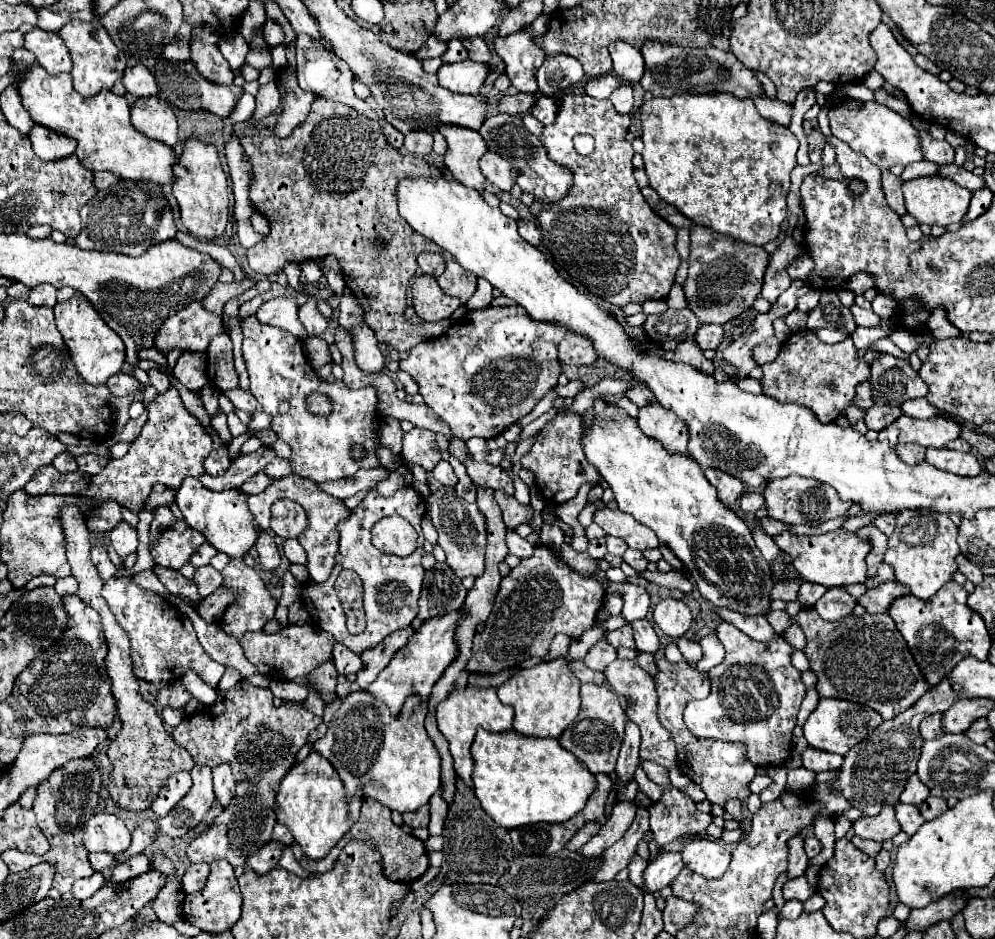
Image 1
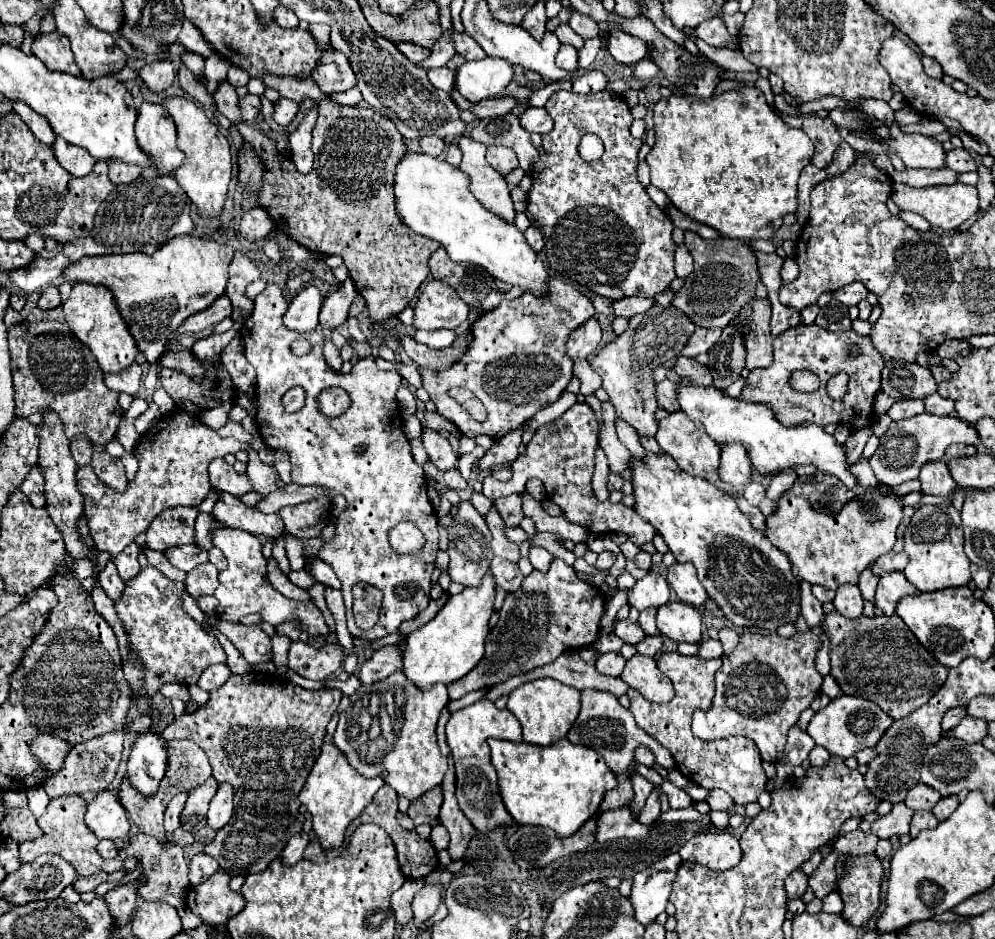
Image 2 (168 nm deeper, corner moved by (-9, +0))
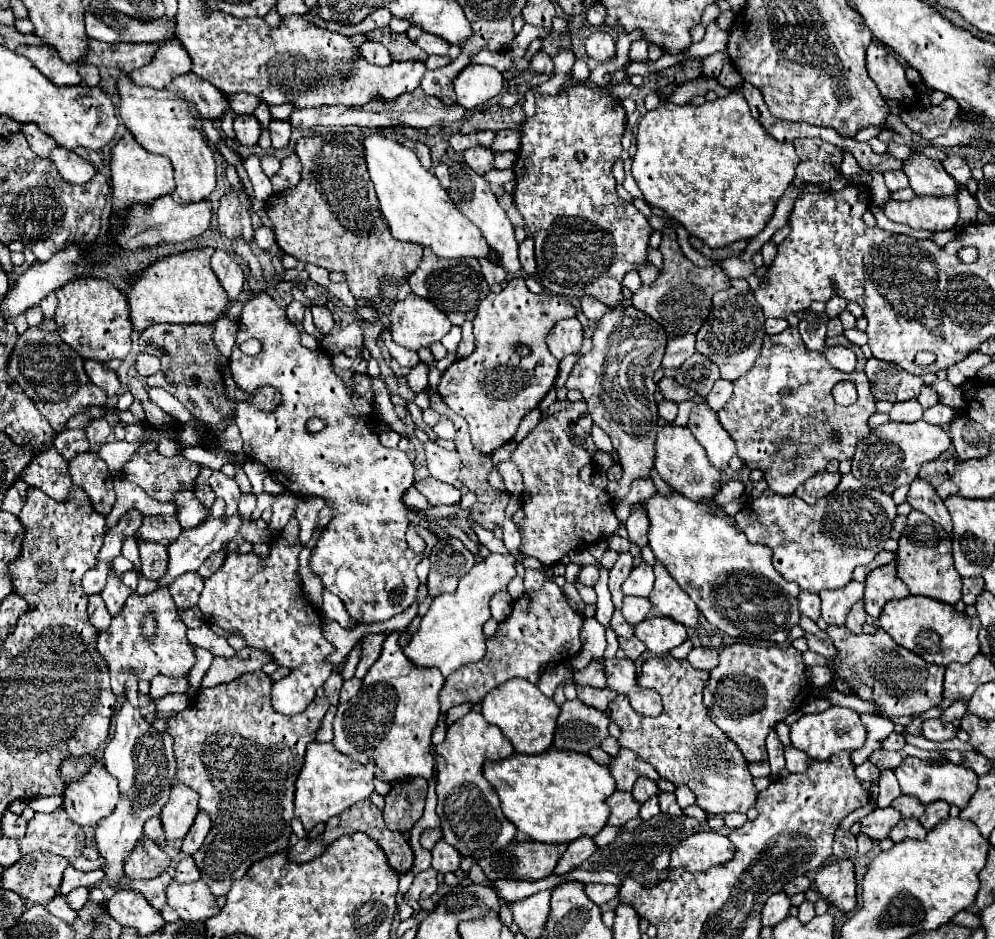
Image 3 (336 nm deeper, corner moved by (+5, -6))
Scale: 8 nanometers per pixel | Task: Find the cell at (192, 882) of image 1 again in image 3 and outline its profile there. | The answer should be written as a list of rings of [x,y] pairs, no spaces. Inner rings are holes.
[[[190,856],[178,862],[174,874],[176,874],[174,878],[176,878],[178,882],[194,882],[194,880],[200,878],[200,872],[198,872],[198,868],[196,868],[196,864],[194,864],[194,860],[192,860]]]

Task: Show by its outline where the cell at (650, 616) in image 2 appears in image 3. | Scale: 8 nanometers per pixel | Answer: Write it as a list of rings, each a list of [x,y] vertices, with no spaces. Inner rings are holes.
[[[624,596],[622,600],[622,614],[626,616],[626,620],[630,624],[638,624],[646,618],[648,610],[650,610],[650,600],[648,598],[640,598],[640,596]]]

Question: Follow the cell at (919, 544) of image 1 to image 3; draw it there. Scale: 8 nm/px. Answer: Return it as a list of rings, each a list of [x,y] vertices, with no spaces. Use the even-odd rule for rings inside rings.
[[[912,510],[908,516],[906,530],[902,538],[898,540],[898,552],[896,552],[896,562],[898,562],[898,578],[908,586],[912,594],[928,596],[946,604],[956,604],[960,600],[960,588],[962,588],[962,578],[954,568],[952,560],[952,542],[946,536],[944,528],[930,520],[926,514]]]

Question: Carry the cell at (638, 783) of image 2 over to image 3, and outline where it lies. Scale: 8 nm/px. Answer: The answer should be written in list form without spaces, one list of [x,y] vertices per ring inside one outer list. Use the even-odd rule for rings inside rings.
[[[620,748],[610,758],[610,772],[616,778],[616,788],[626,790],[626,792],[630,792],[630,788],[638,776],[648,776],[652,780],[660,778],[650,764],[640,760],[640,756],[628,748]]]

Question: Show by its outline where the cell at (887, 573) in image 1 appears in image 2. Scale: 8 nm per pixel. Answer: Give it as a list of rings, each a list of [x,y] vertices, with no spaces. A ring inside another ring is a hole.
[[[888,552],[888,554],[880,556],[880,558],[874,562],[872,570],[874,570],[876,576],[880,576],[880,574],[894,572],[894,570],[904,570],[906,564],[908,564],[908,556],[906,556],[904,552],[898,552],[898,554],[896,554],[896,552]]]

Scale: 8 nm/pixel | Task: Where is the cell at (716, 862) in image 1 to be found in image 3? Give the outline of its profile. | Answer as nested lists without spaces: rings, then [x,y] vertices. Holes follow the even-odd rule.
[[[696,832],[672,852],[670,868],[684,868],[688,872],[708,870],[710,866],[728,862],[734,852],[736,848],[728,836],[718,832]]]

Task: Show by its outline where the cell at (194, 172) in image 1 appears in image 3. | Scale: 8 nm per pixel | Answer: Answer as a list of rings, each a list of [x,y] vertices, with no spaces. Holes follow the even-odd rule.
[[[120,72],[116,80],[118,96],[120,96],[120,118],[136,142],[154,154],[162,154],[170,158],[176,172],[176,190],[172,198],[180,204],[200,202],[216,186],[216,164],[214,152],[208,146],[202,132],[196,128],[196,120],[190,112],[186,100],[182,100],[176,92],[170,90],[154,90],[148,86],[138,86],[132,78]]]

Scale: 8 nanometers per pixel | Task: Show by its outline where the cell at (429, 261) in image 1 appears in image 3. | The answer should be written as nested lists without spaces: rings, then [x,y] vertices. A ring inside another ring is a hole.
[[[424,248],[424,258],[418,264],[418,268],[410,274],[408,286],[416,296],[430,300],[436,308],[440,308],[454,326],[462,326],[466,320],[474,320],[480,300],[490,292],[490,286],[482,276],[478,260],[474,258],[446,260],[436,256],[430,248]]]

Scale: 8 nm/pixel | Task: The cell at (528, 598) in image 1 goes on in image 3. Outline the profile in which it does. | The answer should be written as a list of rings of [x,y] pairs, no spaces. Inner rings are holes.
[[[546,580],[542,590],[526,592],[520,600],[514,602],[512,614],[498,624],[496,636],[486,642],[486,656],[476,664],[458,668],[446,678],[446,684],[440,692],[442,712],[448,712],[452,706],[464,702],[480,704],[492,688],[510,678],[524,678],[532,684],[538,684],[540,672],[546,664],[566,662],[580,652],[582,622],[584,618],[568,606],[562,590],[554,582]]]

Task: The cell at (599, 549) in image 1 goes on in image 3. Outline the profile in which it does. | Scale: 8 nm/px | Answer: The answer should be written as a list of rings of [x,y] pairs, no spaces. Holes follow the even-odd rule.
[[[584,566],[578,582],[584,586],[594,586],[598,582],[598,568],[596,566]]]

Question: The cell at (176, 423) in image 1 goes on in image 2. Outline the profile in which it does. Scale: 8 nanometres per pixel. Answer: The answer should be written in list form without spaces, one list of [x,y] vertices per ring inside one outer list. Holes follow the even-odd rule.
[[[174,408],[166,412],[146,434],[140,436],[134,454],[138,458],[138,472],[126,490],[120,494],[110,486],[104,486],[92,470],[92,466],[78,468],[78,484],[84,494],[84,514],[88,518],[90,536],[98,552],[108,552],[112,558],[124,550],[134,538],[150,526],[150,522],[166,508],[172,506],[198,506],[208,490],[208,464],[224,454],[236,454],[238,450],[248,450],[234,438],[222,440],[218,432],[200,422],[196,414]]]

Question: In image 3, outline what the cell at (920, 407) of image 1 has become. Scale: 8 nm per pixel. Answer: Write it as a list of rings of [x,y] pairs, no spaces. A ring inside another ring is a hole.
[[[936,404],[928,410],[924,410],[924,420],[930,424],[938,424],[938,426],[946,426],[950,420],[954,418],[954,410],[944,406],[944,404]]]

